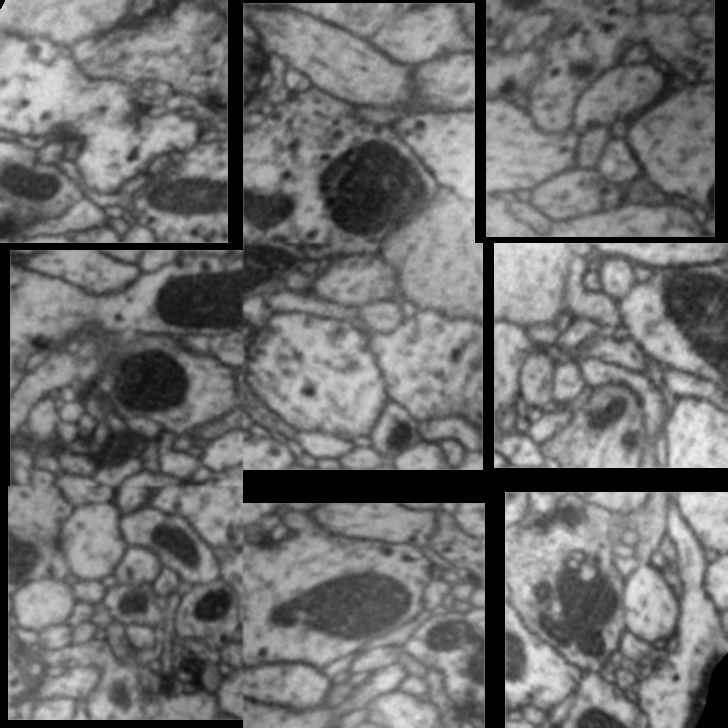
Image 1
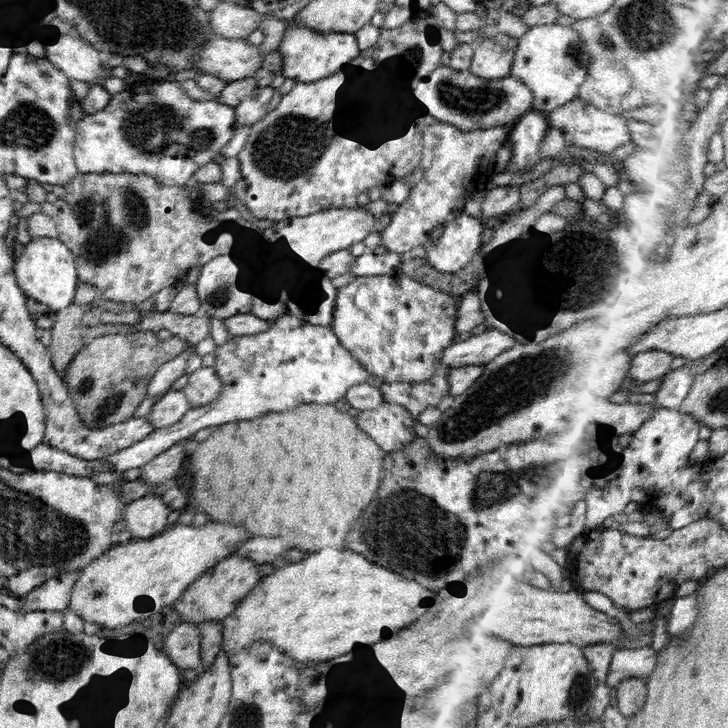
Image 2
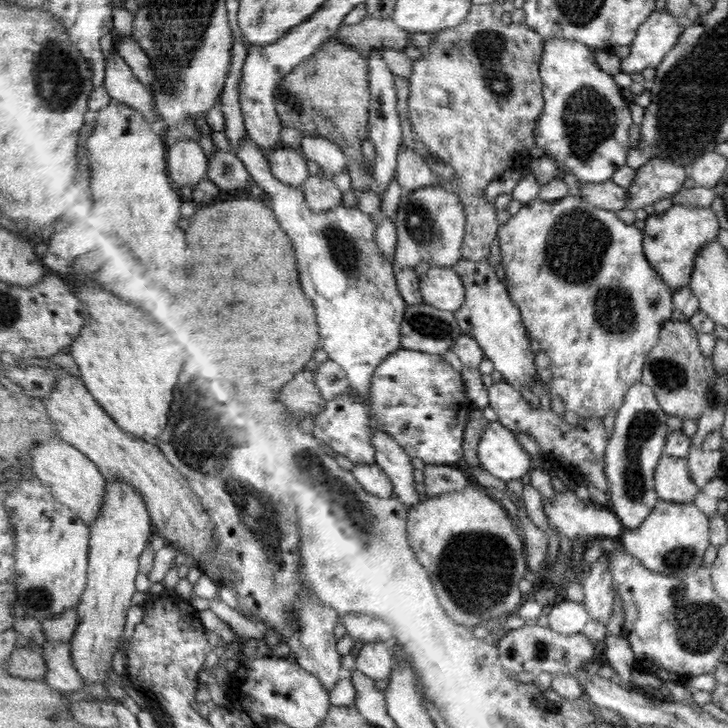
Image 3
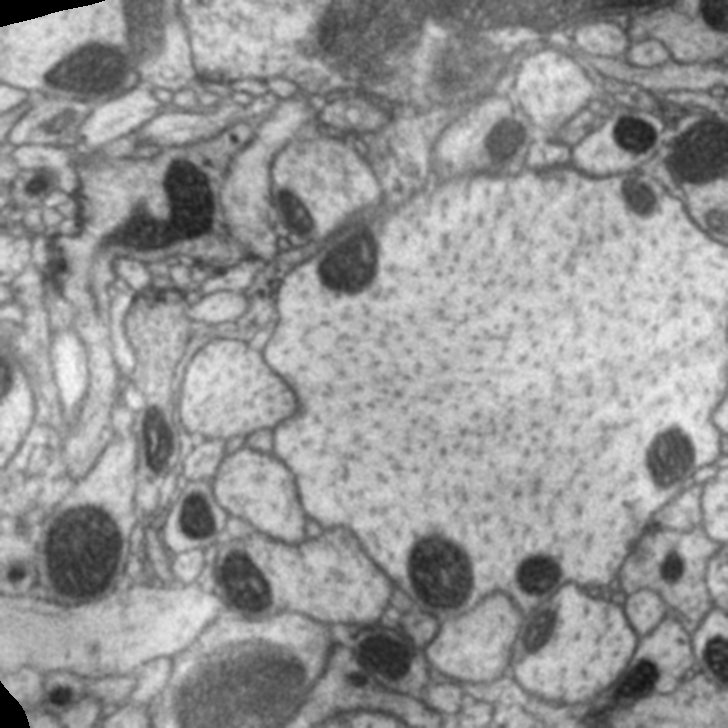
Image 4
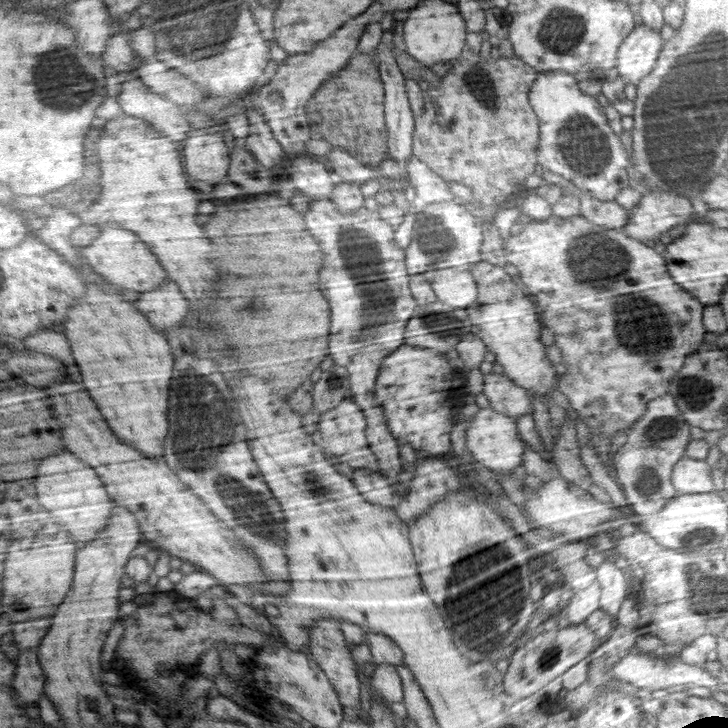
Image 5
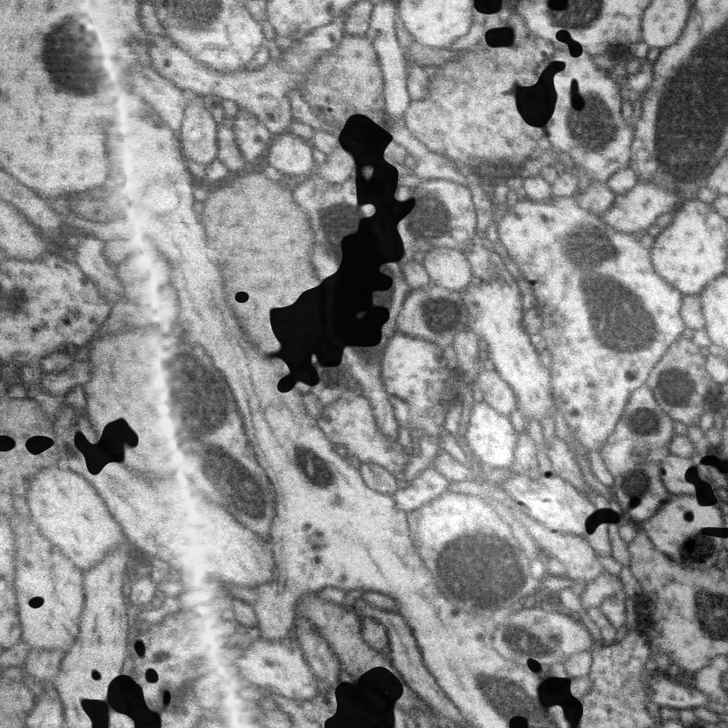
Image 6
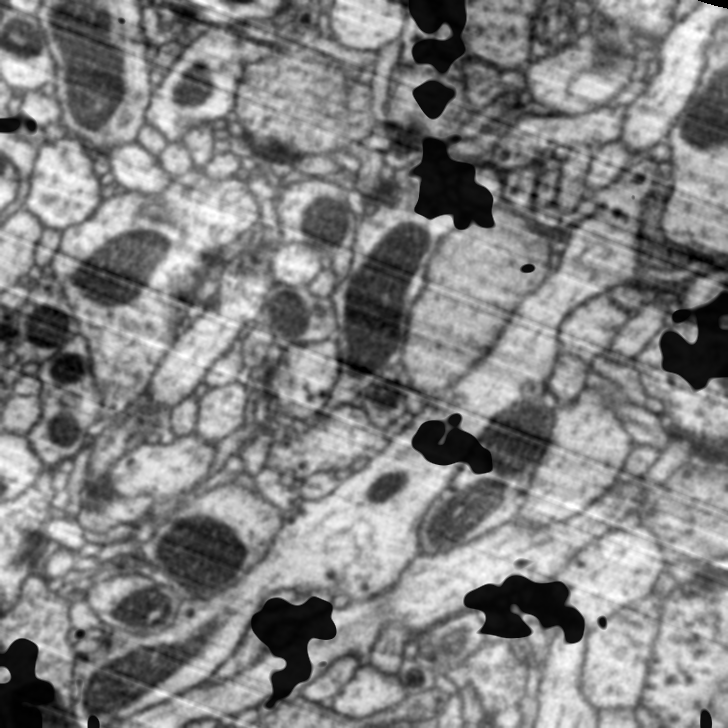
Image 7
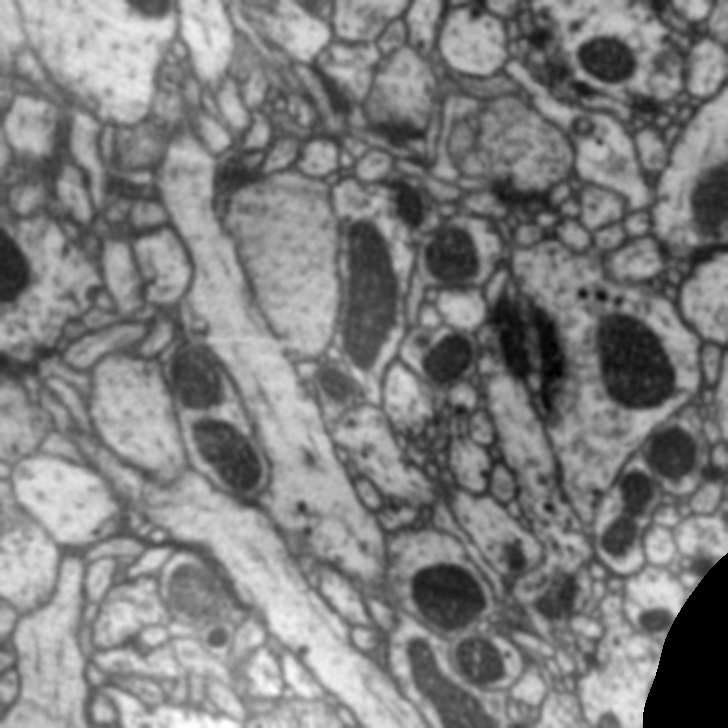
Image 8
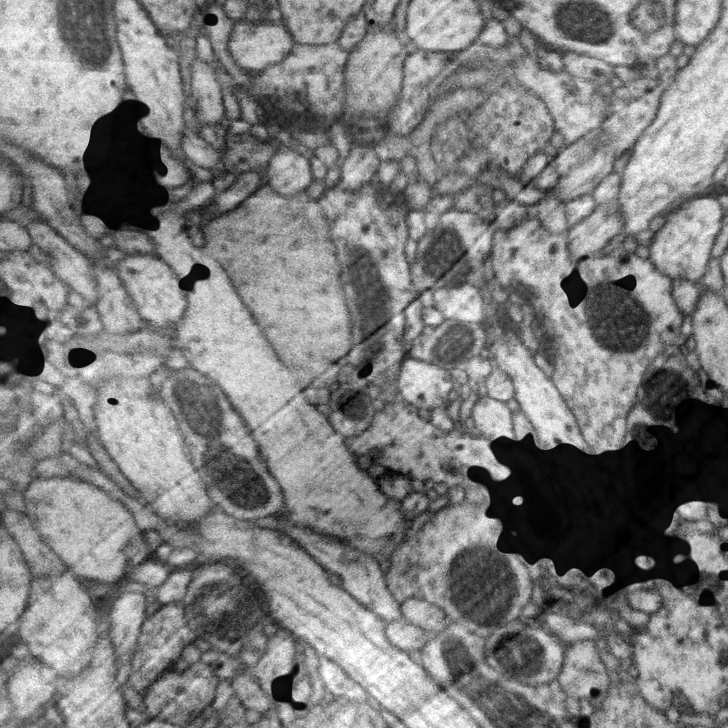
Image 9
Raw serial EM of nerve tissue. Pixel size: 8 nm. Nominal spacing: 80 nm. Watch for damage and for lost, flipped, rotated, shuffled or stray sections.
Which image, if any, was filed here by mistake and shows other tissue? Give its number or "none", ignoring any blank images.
4

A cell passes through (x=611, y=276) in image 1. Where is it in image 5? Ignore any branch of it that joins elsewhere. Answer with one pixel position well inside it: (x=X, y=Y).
(x=207, y=154)

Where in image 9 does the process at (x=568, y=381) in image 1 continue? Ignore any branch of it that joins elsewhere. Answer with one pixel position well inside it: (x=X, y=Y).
(x=289, y=173)

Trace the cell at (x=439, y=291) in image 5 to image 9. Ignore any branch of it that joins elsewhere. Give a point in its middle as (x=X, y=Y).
(x=465, y=302)

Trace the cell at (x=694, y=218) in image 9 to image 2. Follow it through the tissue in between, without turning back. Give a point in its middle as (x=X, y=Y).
(x=308, y=54)

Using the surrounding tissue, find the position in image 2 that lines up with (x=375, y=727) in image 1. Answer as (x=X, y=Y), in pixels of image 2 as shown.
(x=232, y=41)

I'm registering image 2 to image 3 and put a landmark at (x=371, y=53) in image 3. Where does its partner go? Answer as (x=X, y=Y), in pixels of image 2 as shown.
(x=86, y=329)

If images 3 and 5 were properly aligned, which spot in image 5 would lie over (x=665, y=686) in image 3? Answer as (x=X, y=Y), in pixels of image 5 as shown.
(x=675, y=645)

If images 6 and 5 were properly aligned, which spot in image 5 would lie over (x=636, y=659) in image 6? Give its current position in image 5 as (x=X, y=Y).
(x=625, y=649)

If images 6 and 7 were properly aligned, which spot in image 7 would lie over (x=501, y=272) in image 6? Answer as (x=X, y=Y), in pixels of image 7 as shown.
(x=245, y=253)

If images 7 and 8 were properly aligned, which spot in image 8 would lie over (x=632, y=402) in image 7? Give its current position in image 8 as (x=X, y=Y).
(x=93, y=335)

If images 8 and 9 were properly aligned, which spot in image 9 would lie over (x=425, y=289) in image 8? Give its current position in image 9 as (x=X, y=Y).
(x=422, y=292)

